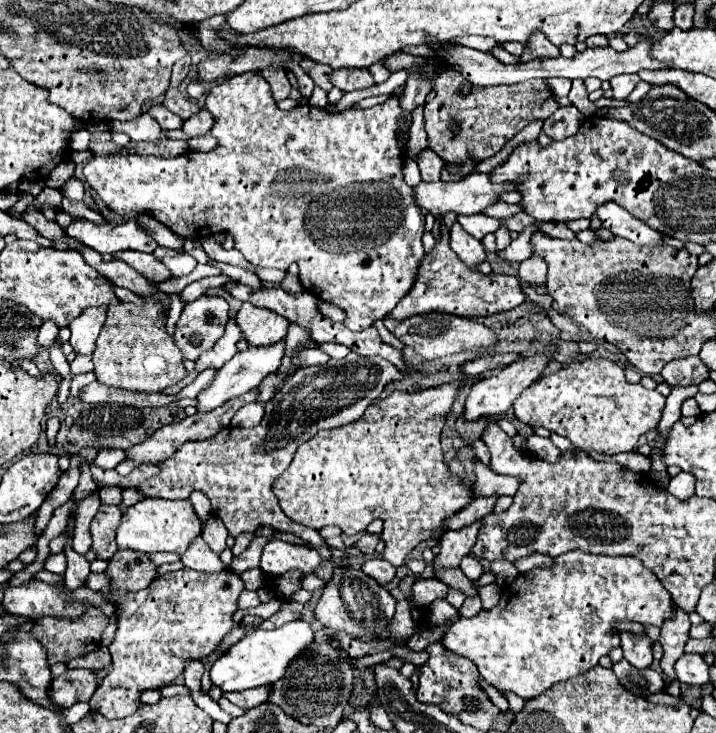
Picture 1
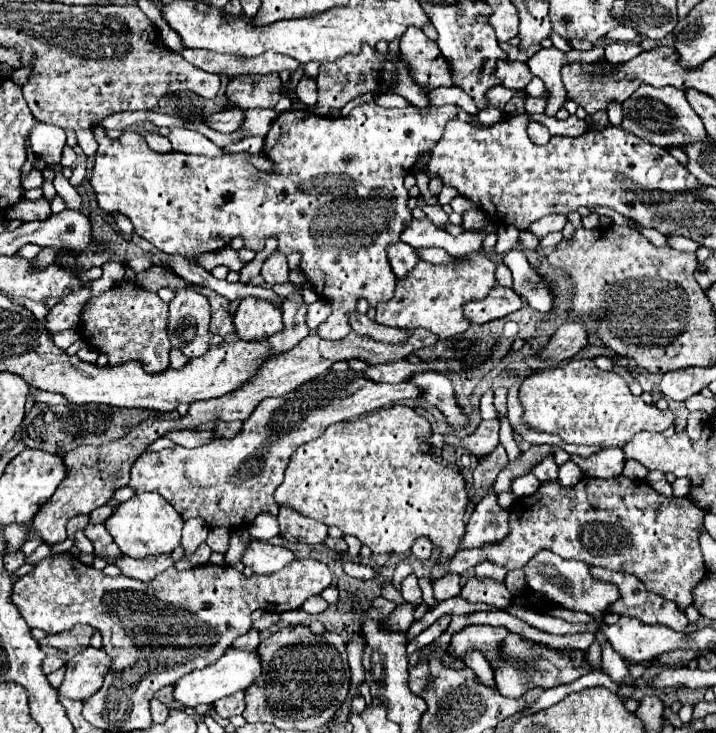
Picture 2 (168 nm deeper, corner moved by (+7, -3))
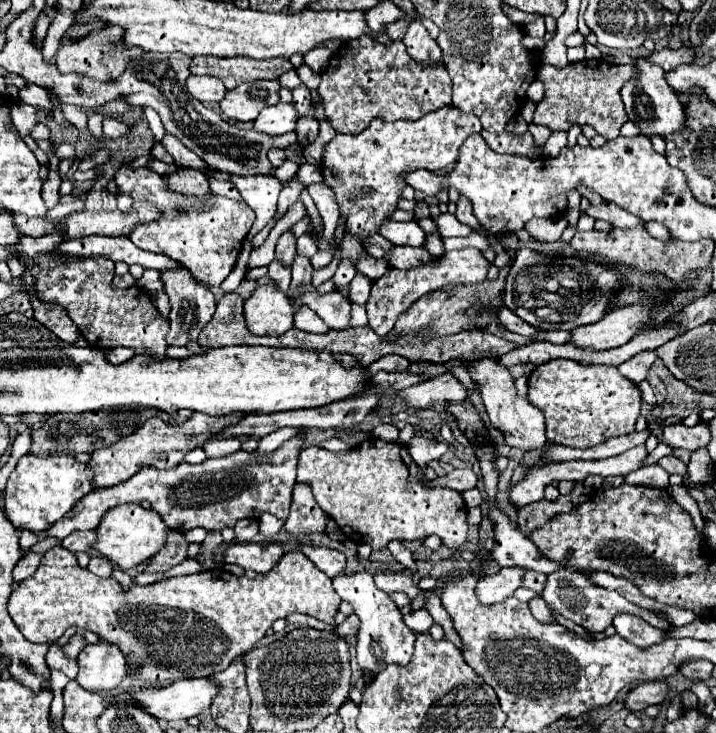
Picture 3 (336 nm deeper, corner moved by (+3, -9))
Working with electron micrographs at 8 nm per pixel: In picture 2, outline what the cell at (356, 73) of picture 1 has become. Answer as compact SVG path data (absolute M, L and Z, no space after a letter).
M365 45L365 49L361 49L361 53L353 55L347 53L345 57L337 59L337 61L323 61L319 65L319 75L317 75L317 89L319 89L319 101L315 105L315 111L319 117L331 117L333 111L343 109L349 101L353 101L359 95L365 93L389 93L393 89L393 93L401 95L407 99L409 105L413 107L429 107L429 93L421 93L421 85L417 85L413 81L413 77L409 77L409 65L405 65L405 59L401 57L401 53L379 53L375 47Z

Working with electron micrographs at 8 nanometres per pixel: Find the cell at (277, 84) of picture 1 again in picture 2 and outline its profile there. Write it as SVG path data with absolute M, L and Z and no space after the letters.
M277 73L241 75L229 81L225 95L239 109L275 107L281 97L281 79Z

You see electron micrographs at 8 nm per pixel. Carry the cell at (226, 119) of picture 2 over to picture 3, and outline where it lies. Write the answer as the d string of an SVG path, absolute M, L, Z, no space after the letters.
M277 103L273 107L265 107L259 117L253 121L253 129L267 135L283 135L295 131L297 111L291 103Z

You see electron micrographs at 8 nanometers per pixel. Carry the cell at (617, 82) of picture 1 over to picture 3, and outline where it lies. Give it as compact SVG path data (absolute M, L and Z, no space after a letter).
M587 59L579 63L569 63L565 67L555 67L543 63L537 69L537 79L545 85L545 95L537 103L533 123L545 125L551 131L569 129L573 123L591 125L597 133L607 139L619 135L621 125L627 121L627 113L621 99L621 89L629 79L637 77L637 65L611 65L603 59Z

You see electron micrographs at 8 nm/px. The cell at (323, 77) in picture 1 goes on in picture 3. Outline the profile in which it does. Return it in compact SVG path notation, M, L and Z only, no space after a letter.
M201 55L191 59L191 73L193 75L213 75L219 77L227 89L233 89L247 81L257 79L277 79L281 73L293 69L289 59L245 59L245 57L231 57L221 59L213 55Z

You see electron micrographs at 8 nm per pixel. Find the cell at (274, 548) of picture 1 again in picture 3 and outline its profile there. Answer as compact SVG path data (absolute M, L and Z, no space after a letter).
M233 543L225 551L225 561L239 565L243 569L251 569L259 575L267 575L273 571L283 557L283 549L275 543Z

